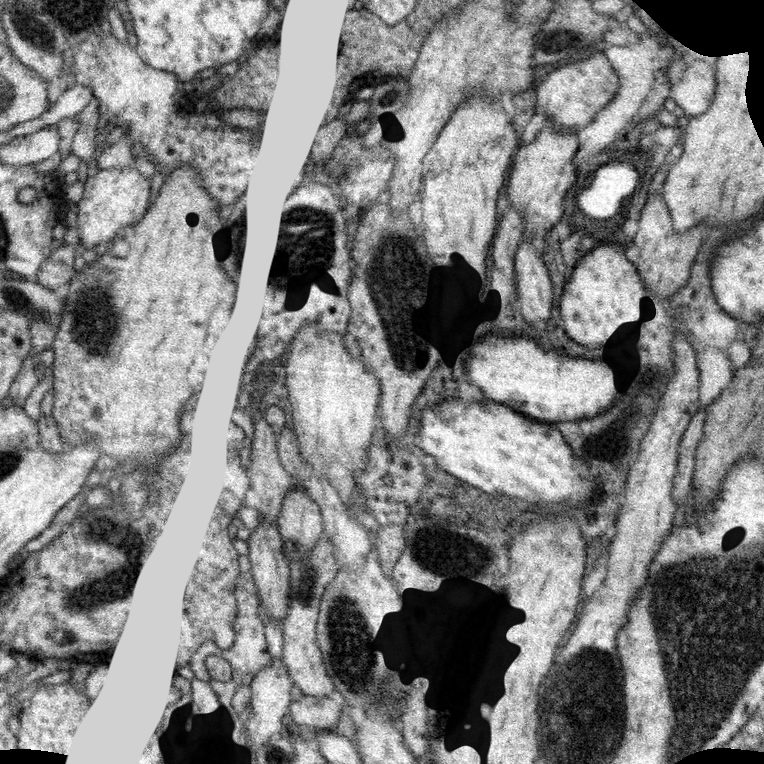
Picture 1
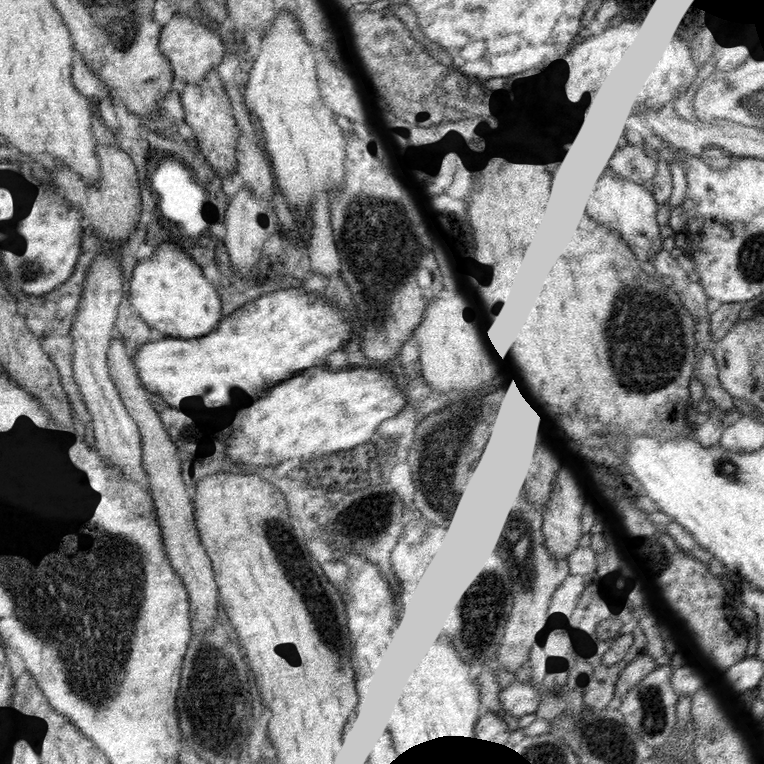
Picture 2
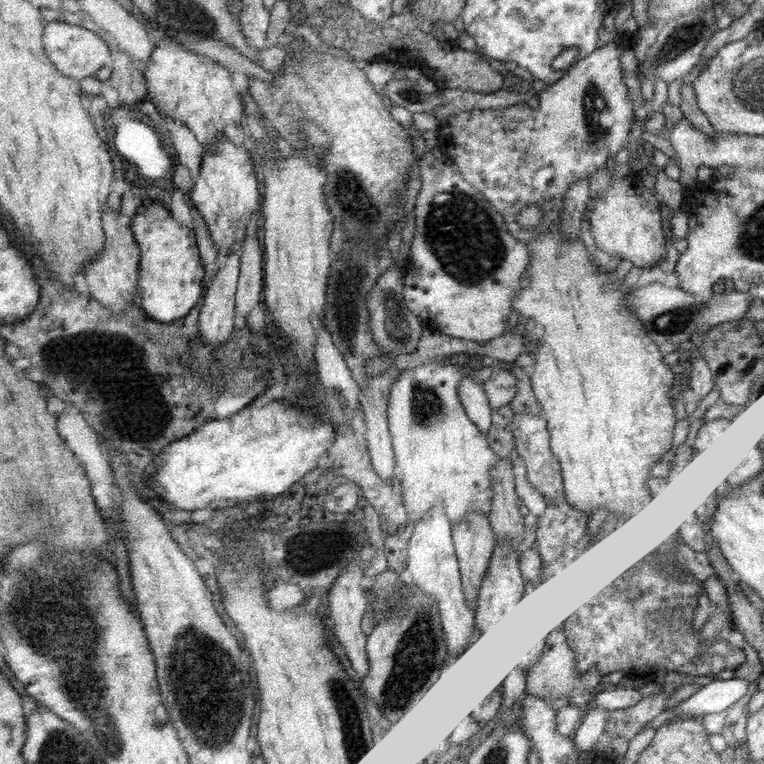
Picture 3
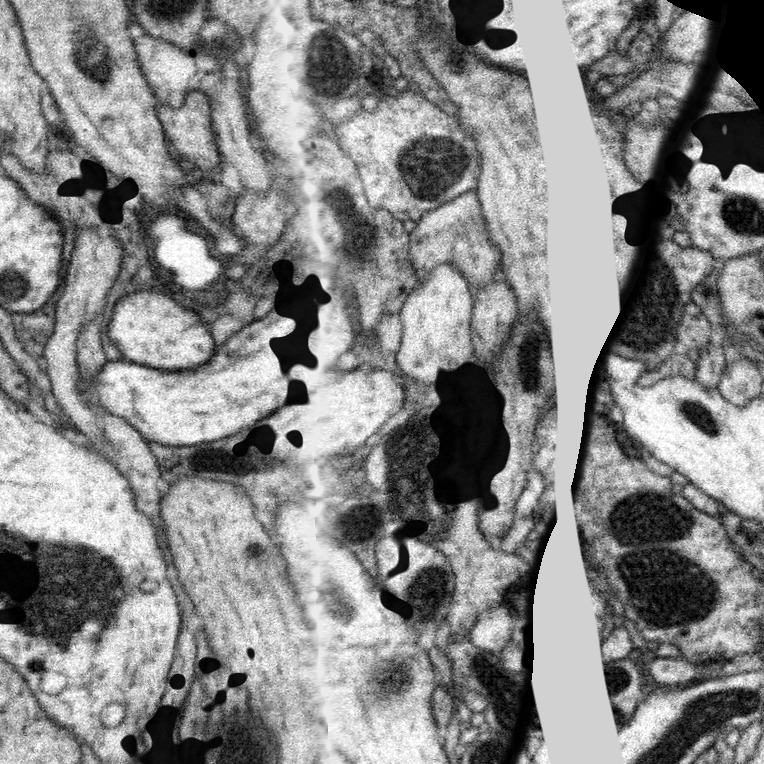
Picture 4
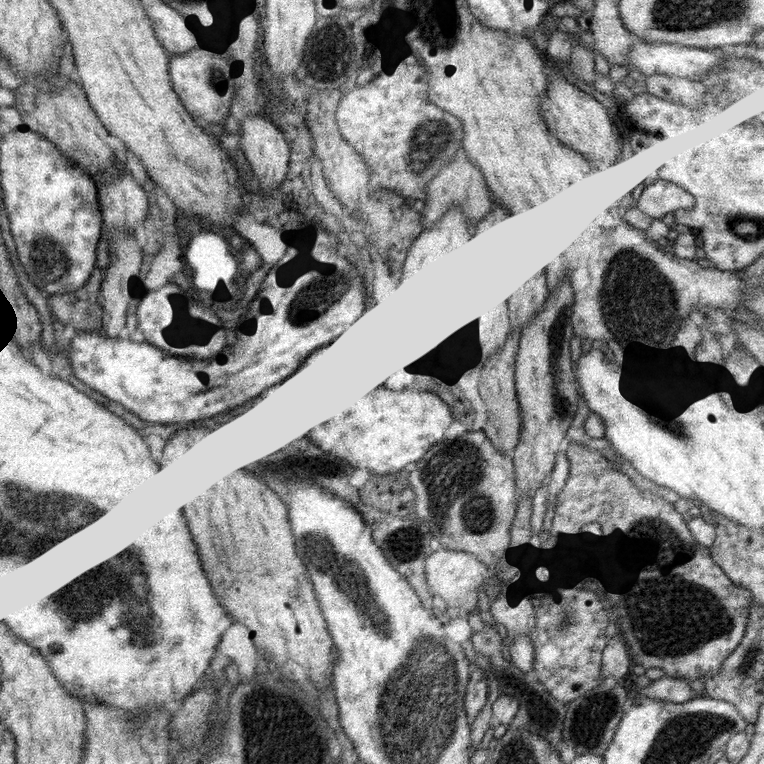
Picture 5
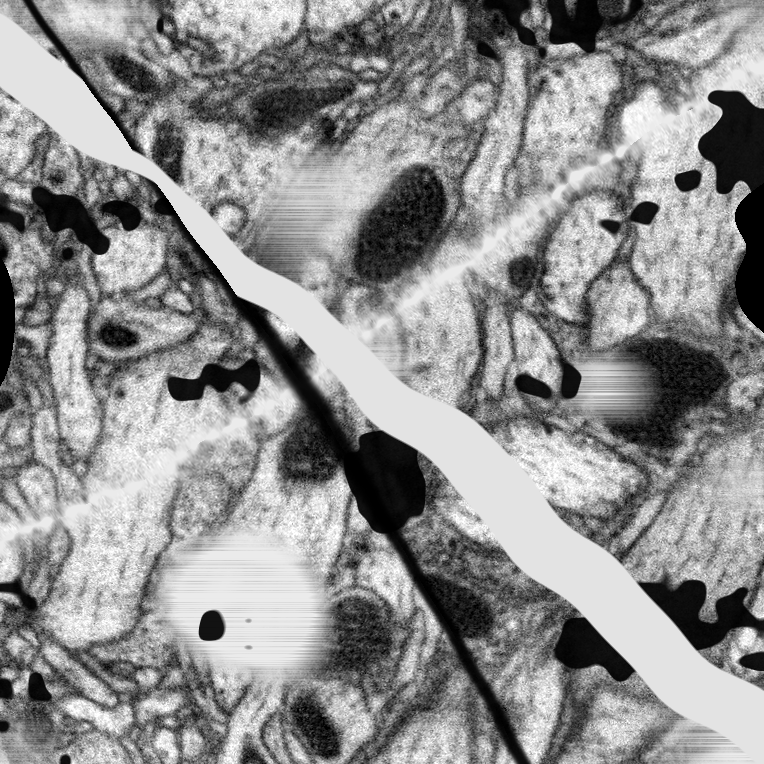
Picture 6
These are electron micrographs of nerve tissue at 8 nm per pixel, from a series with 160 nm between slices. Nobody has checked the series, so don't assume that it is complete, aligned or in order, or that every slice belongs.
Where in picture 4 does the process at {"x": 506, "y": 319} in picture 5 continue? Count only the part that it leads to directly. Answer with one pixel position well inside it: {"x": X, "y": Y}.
{"x": 435, "y": 338}

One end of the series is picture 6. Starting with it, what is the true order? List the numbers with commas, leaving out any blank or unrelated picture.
6, 3, 1, 2, 4, 5

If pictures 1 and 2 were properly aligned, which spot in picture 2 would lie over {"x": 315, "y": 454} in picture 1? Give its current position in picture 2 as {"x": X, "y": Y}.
{"x": 480, "y": 424}

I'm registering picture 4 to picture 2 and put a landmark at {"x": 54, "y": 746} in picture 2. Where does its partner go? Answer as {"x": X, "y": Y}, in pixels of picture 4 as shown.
{"x": 42, "y": 761}

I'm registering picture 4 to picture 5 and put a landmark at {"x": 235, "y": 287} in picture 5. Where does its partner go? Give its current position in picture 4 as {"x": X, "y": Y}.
{"x": 234, "y": 310}

